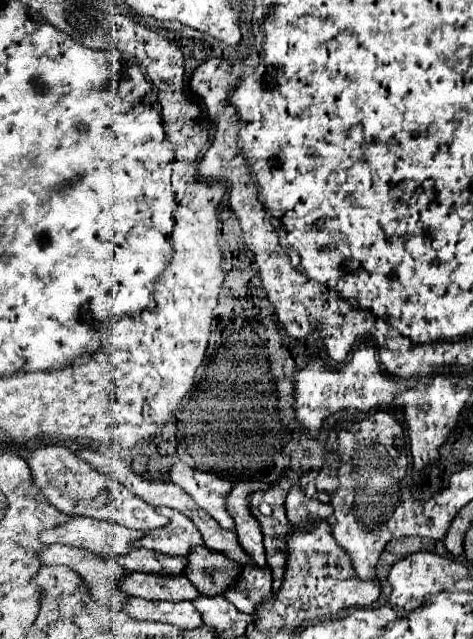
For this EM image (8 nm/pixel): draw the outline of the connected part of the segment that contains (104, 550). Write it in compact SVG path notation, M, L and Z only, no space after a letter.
M74 517L62 525L42 531L40 543L64 543L92 553L118 557L132 549L132 541L142 537L144 531L132 531L116 521L98 521L92 517Z

